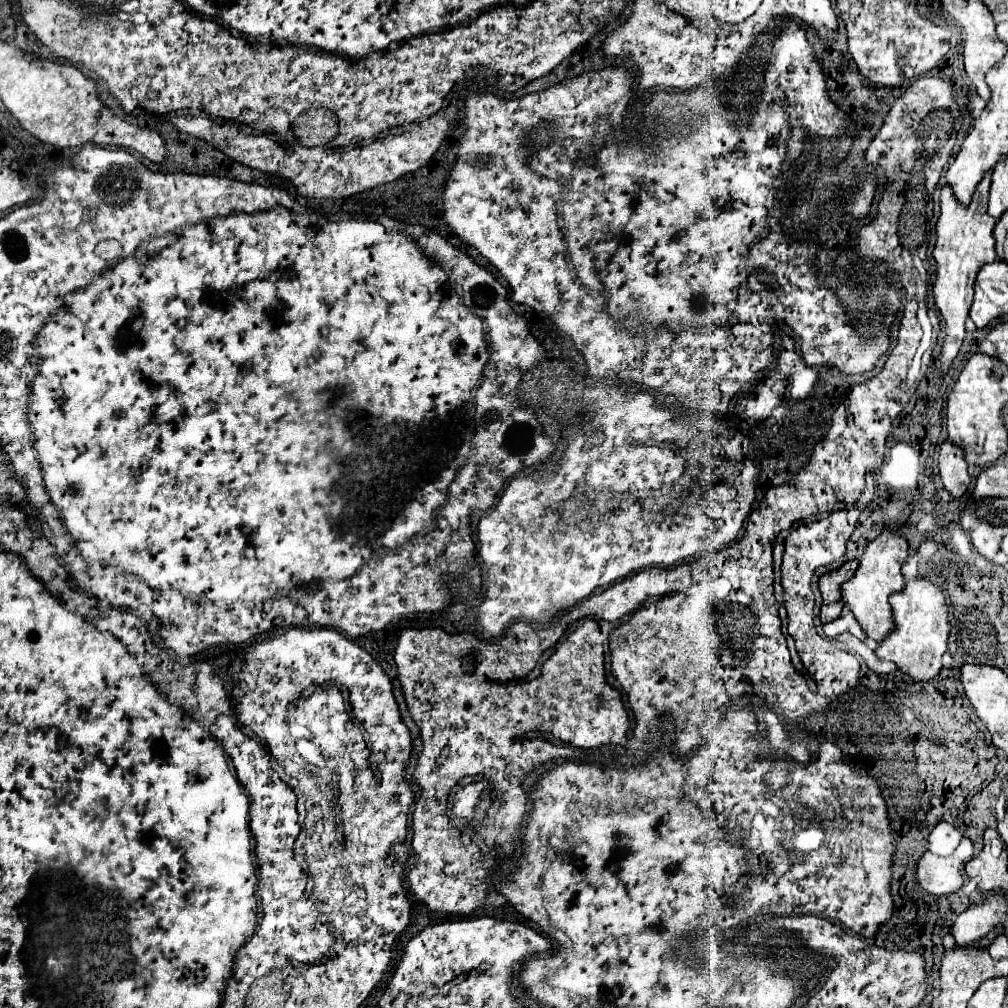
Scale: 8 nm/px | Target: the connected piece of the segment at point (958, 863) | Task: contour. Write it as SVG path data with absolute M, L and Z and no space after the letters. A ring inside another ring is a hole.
M963 838L951 856L937 856L933 852L925 852L917 862L919 886L933 896L945 896L957 892L965 880L963 866L971 858L973 858L973 844L969 838Z

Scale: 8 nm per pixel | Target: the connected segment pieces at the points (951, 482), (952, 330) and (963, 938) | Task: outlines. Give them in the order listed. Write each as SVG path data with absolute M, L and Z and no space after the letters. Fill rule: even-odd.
M951 442L941 444L939 472L941 472L941 480L943 480L945 490L953 498L959 498L961 494L965 494L965 490L971 482L971 476L967 472L967 462L965 462L965 456L959 446L955 446Z
M991 170L983 176L979 186L975 188L971 202L961 204L953 188L945 184L941 188L941 214L937 220L937 244L933 248L933 258L937 262L937 280L933 284L933 296L935 306L943 314L943 320L947 324L947 338L941 350L941 368L943 374L949 370L953 358L957 356L963 336L965 336L965 318L969 314L971 302L973 302L973 284L979 268L987 262L993 262L997 258L995 254L995 240L993 240L993 226L995 218L987 214L987 198L989 198L989 186L991 186Z
M999 894L991 896L985 904L971 906L957 916L951 926L951 936L959 948L971 946L985 938L1007 912L1007 900Z

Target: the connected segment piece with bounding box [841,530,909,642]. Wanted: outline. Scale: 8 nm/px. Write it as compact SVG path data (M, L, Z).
M883 530L867 548L865 554L861 556L859 568L855 572L855 576L843 584L843 600L849 606L849 610L853 612L853 616L857 618L857 622L861 624L861 628L865 630L865 634L871 640L881 640L891 628L893 628L893 620L891 620L891 606L889 606L889 596L893 592L901 592L903 588L903 576L901 576L901 566L907 558L907 538L901 534L893 534L889 530Z

